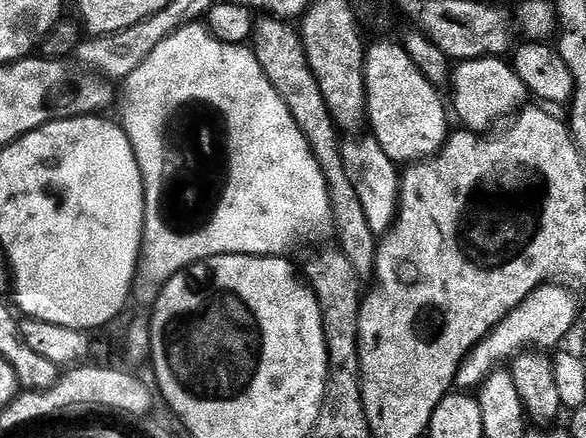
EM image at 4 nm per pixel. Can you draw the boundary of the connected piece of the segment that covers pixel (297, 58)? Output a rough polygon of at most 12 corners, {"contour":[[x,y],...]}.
{"contour":[[256,18],[249,46],[325,173],[338,250],[374,276],[379,239],[341,132],[288,20]]}

